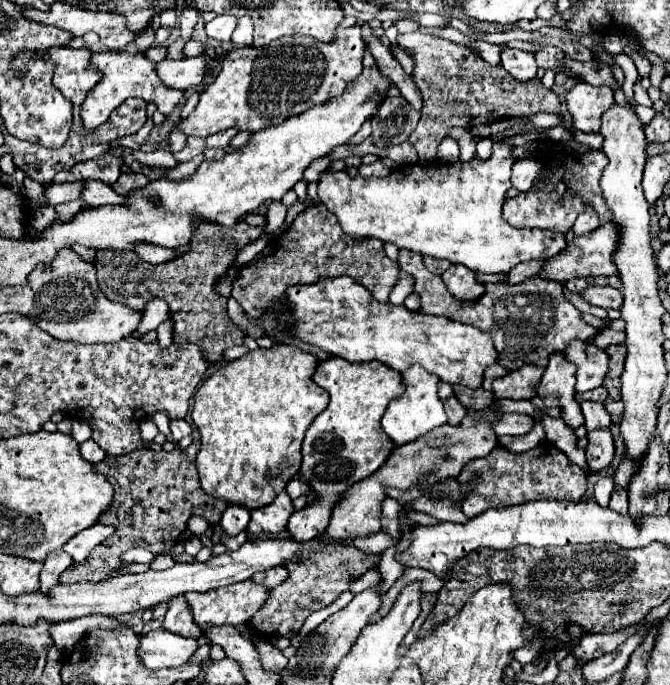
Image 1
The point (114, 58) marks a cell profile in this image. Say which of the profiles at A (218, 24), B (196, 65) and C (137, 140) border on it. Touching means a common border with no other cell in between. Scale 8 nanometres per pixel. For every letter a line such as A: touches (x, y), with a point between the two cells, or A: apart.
A: apart
B: touches (164, 83)
C: touches (153, 104)

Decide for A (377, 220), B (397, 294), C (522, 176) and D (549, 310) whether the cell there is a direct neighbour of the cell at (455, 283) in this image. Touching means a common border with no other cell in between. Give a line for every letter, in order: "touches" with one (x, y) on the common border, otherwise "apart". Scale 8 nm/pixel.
A: touches (465, 266)
B: apart
C: apart
D: touches (457, 296)

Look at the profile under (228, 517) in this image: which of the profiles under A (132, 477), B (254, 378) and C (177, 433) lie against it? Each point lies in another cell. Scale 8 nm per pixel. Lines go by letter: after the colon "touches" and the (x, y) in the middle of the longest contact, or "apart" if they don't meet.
A: touches (221, 514)
B: touches (240, 506)
C: apart

